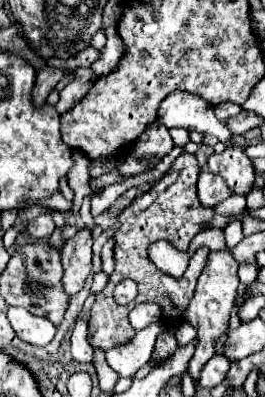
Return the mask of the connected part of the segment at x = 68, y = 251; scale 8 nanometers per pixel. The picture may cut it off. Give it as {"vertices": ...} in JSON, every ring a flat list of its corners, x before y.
{"vertices":[[81,227,61,249,63,265,63,289,67,295,81,291,91,271,91,229]]}

